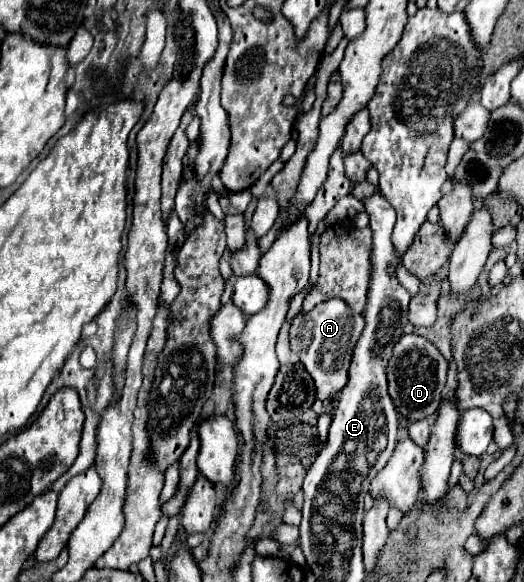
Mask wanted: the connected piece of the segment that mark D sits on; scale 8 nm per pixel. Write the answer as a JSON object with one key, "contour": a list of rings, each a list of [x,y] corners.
{"contour":[[[416,333],[402,335],[392,349],[392,357],[388,359],[386,377],[388,395],[394,401],[396,413],[406,421],[420,421],[432,417],[436,413],[436,407],[440,407],[442,391],[448,381],[448,361],[426,337],[420,337]]]}

